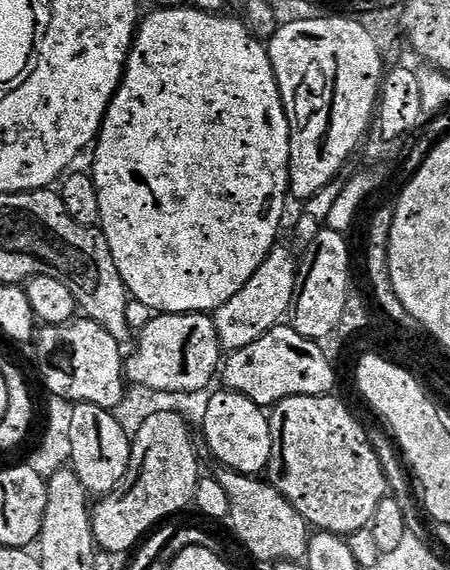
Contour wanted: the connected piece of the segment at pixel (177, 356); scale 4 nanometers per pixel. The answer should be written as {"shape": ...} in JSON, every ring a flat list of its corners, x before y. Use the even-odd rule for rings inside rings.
{"shape":[[159,313,142,330,134,355,124,362,124,374,133,384,162,393,186,393,204,389,220,370,220,347,213,317,209,313]]}

